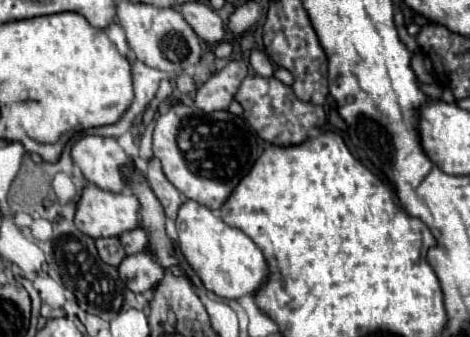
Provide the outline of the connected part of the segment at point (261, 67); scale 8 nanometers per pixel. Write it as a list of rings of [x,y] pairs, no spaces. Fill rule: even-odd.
[[[253,49],[251,51],[251,67],[255,69],[255,73],[259,75],[259,77],[271,77],[273,75],[273,63],[269,61],[269,57],[265,55],[265,53],[261,53],[261,51],[257,51],[257,49]]]

